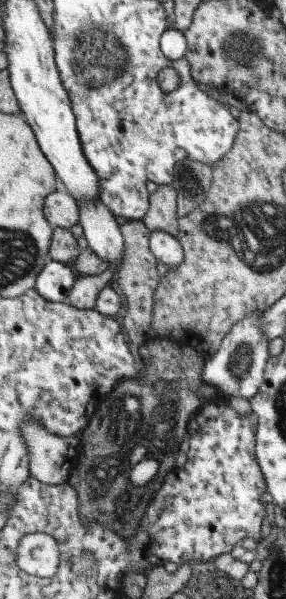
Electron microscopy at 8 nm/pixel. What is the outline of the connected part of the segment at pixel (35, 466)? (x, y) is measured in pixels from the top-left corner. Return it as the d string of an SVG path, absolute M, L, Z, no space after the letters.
M28 418L22 425L30 448L31 476L47 485L67 483L82 454L82 433L74 436L51 434L38 420Z

